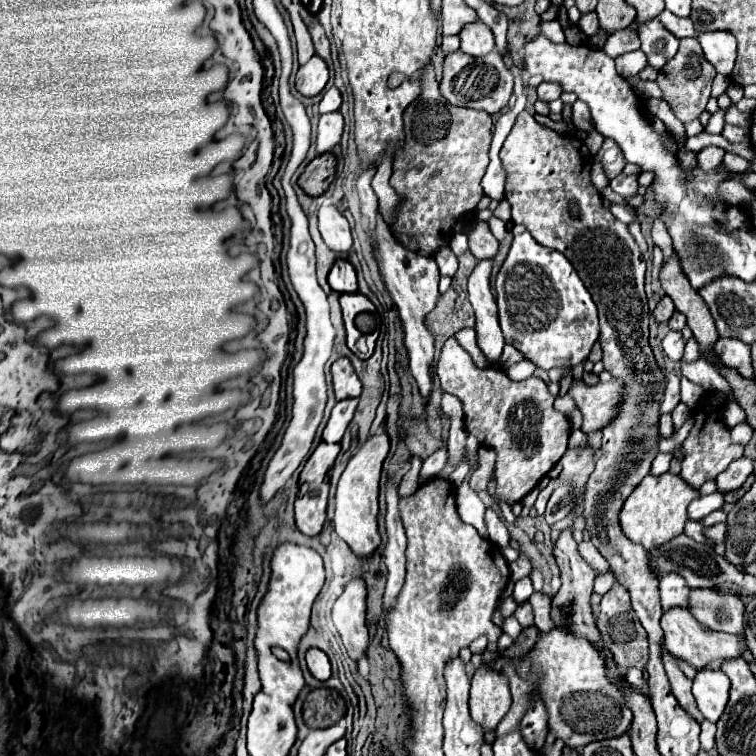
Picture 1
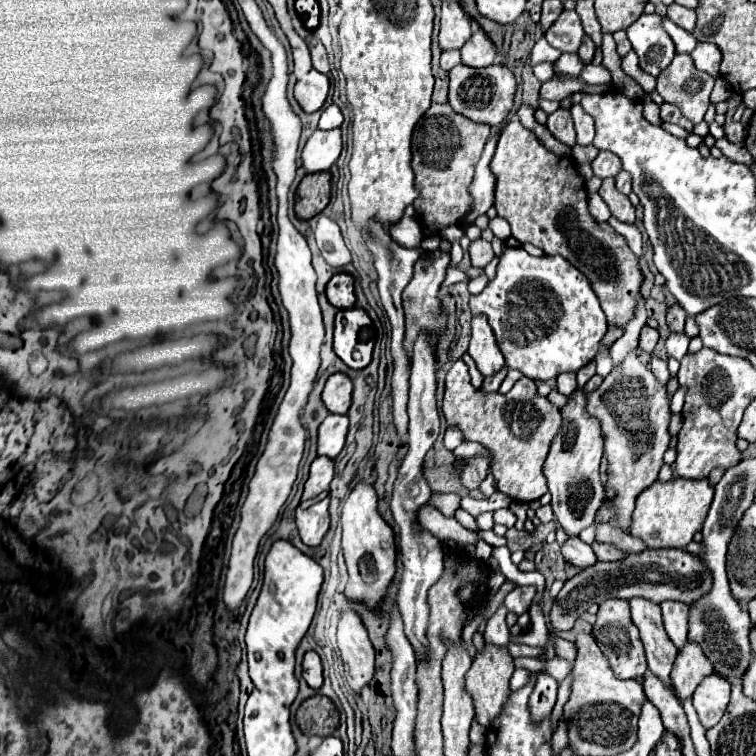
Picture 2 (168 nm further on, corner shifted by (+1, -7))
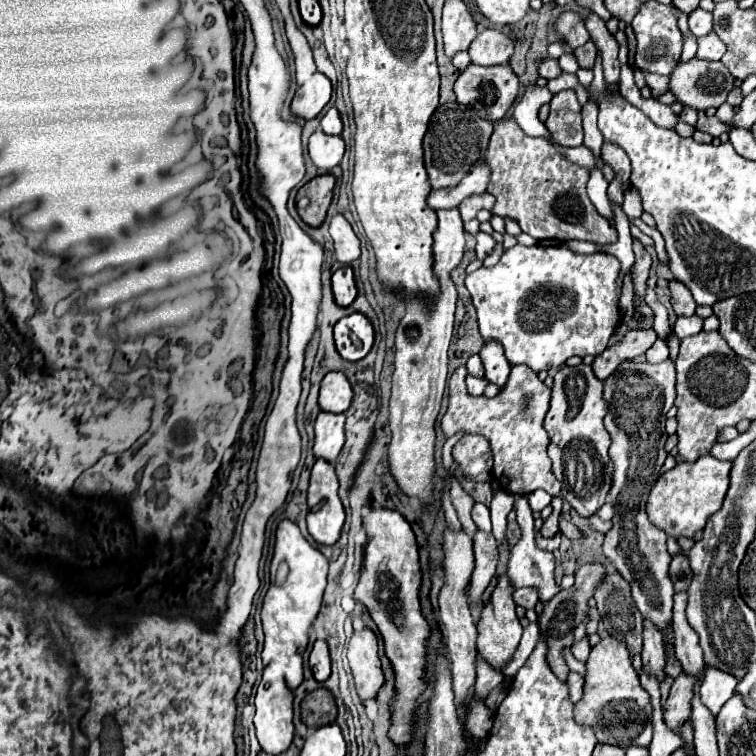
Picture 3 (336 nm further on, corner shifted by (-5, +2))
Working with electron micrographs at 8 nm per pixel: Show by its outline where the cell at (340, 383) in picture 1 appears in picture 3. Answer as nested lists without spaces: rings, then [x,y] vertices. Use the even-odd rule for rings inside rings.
[[[340,371],[326,373],[320,383],[318,395],[320,409],[328,413],[344,413],[350,407],[350,401],[352,401],[352,387],[346,375]]]

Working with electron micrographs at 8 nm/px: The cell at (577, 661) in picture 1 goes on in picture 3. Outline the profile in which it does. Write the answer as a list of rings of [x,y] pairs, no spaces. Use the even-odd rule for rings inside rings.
[[[606,637],[596,647],[592,647],[586,665],[588,671],[584,697],[574,707],[576,723],[590,725],[598,743],[616,745],[622,749],[630,745],[648,747],[652,741],[652,705],[650,695],[640,687],[640,679],[632,667],[628,647],[614,637]]]

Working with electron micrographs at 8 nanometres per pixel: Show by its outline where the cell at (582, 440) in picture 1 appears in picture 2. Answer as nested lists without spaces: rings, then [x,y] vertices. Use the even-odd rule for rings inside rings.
[[[578,388],[570,396],[568,404],[560,410],[562,428],[552,442],[550,454],[544,464],[548,490],[552,494],[550,504],[554,510],[554,518],[568,536],[578,536],[584,528],[588,528],[594,522],[594,516],[602,506],[602,496],[604,496],[604,486],[598,474],[600,458],[602,458],[600,424],[598,420],[586,414],[584,406],[586,406],[586,394],[582,388]]]

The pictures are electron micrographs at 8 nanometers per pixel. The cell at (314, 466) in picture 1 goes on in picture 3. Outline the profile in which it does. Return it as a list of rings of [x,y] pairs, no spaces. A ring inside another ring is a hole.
[[[318,459],[312,467],[310,487],[308,487],[308,507],[310,507],[310,513],[308,513],[306,521],[308,521],[310,535],[322,545],[334,545],[340,539],[340,533],[342,533],[342,527],[346,521],[346,513],[344,513],[344,505],[338,497],[338,477],[334,473],[334,465],[324,459]]]

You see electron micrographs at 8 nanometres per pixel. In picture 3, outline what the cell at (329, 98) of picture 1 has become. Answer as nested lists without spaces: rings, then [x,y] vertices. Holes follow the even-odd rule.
[[[336,107],[328,109],[328,113],[322,117],[320,127],[322,127],[322,131],[328,133],[328,135],[340,135],[340,133],[342,133],[342,119],[340,119]]]

